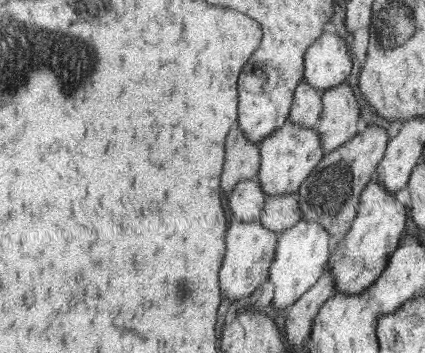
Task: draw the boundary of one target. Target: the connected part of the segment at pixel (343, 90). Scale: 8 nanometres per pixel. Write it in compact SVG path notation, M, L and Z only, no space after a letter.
M348 82L323 92L322 99L324 111L316 129L321 135L325 154L327 154L343 147L344 144L349 143L355 135L361 132L363 119L361 118L361 102L359 102L355 90L349 86Z

